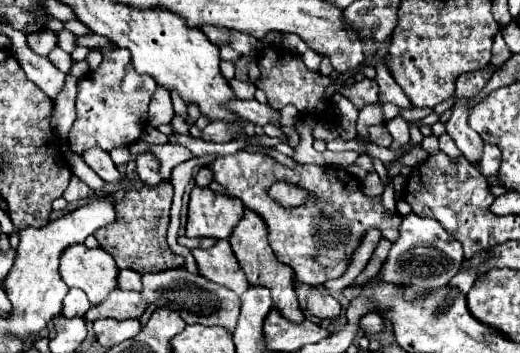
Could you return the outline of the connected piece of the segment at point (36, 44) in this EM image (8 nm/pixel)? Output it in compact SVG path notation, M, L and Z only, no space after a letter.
M40 30L40 32L32 32L28 34L28 46L40 54L40 56L48 56L50 50L54 50L58 44L58 36L54 30Z

